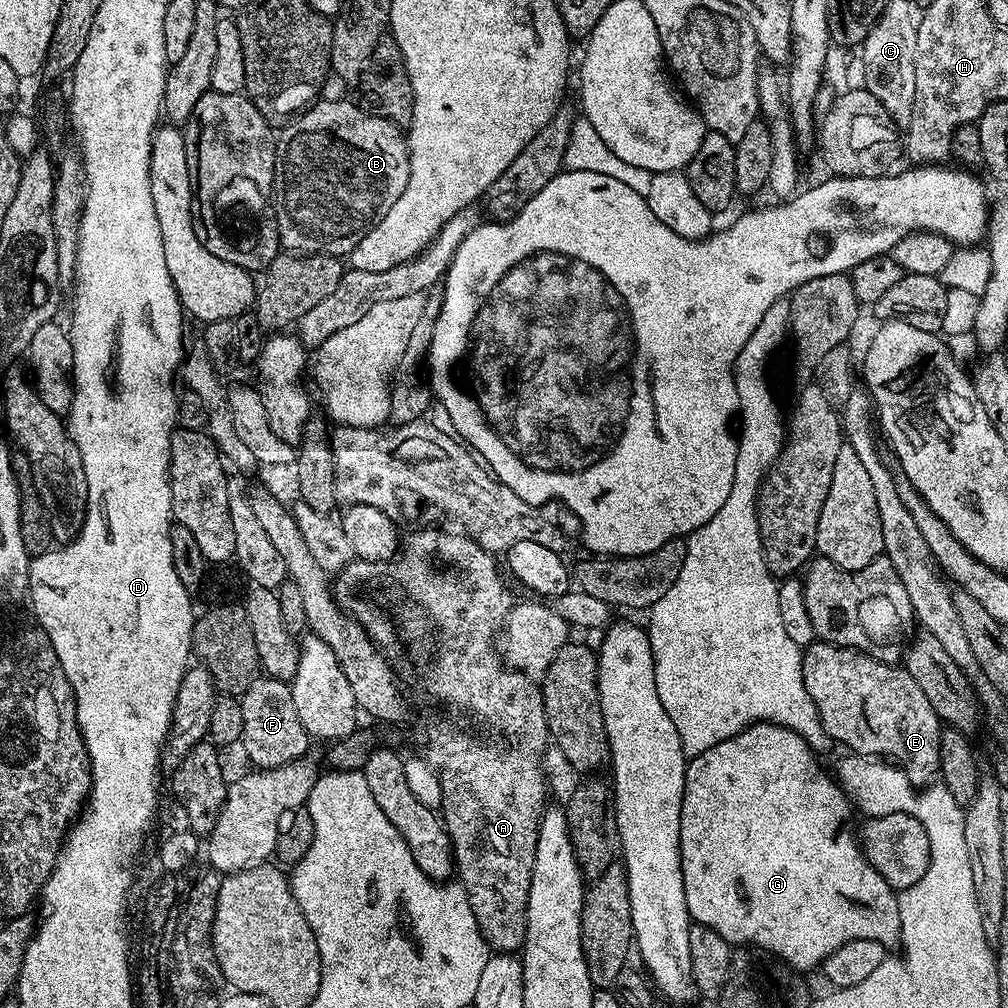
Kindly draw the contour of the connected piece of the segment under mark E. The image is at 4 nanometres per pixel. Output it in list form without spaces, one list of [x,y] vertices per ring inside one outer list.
[[[813,642],[803,649],[804,661],[802,662],[802,674],[804,675],[804,685],[806,686],[806,694],[810,694],[810,698],[816,712],[820,715],[820,725],[826,730],[826,734],[833,742],[845,744],[849,753],[857,756],[870,756],[878,760],[883,760],[885,765],[895,766],[912,781],[916,786],[927,786],[937,779],[940,767],[940,733],[942,731],[942,721],[936,715],[934,706],[930,706],[930,702],[926,699],[926,694],[922,694],[922,690],[918,686],[918,682],[914,682],[914,678],[910,678],[910,674],[904,671],[903,667],[895,664],[883,664],[870,656],[865,656],[852,648],[840,648],[837,644],[826,644],[823,642]]]

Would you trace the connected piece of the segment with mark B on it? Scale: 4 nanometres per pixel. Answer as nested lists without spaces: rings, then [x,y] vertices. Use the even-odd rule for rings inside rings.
[[[323,100],[301,111],[288,122],[293,124],[278,132],[276,173],[272,179],[274,219],[281,245],[289,253],[344,258],[347,252],[367,241],[369,230],[382,222],[382,218],[390,214],[390,206],[402,198],[410,178],[408,141],[401,125],[391,124],[386,118],[365,110],[359,103]]]

